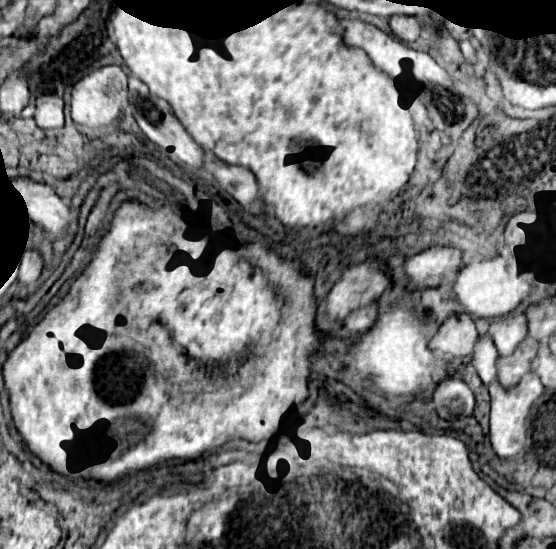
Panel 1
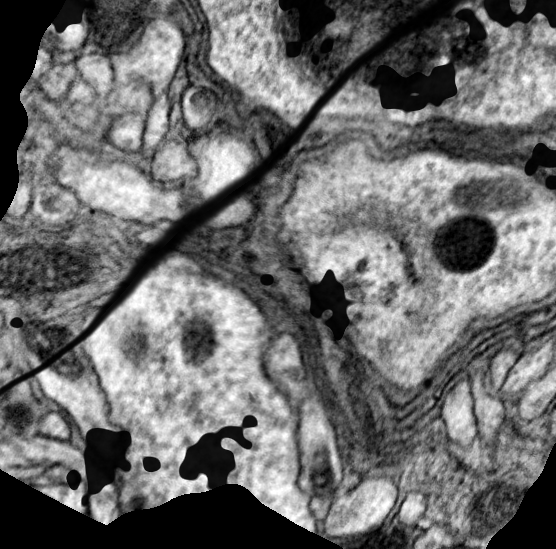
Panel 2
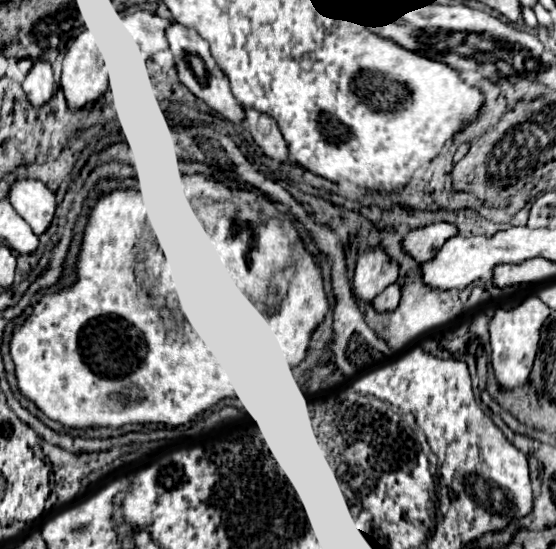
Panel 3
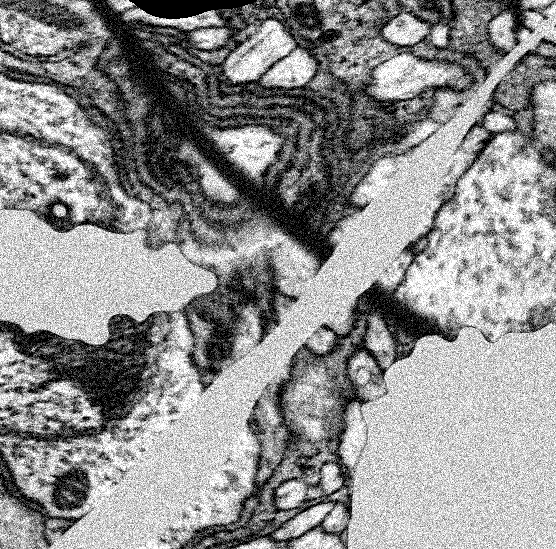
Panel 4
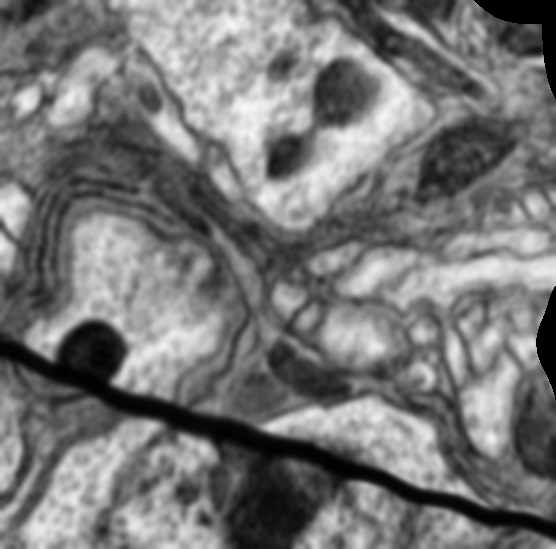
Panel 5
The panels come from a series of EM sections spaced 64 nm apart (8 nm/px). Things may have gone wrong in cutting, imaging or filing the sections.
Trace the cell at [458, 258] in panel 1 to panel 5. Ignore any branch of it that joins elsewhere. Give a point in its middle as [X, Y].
[327, 264]

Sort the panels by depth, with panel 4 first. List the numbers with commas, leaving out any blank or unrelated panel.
4, 5, 3, 2, 1

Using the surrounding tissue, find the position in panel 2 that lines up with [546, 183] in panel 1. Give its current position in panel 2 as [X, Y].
[6, 243]

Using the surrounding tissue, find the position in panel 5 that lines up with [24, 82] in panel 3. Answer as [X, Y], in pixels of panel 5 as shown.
[14, 94]

